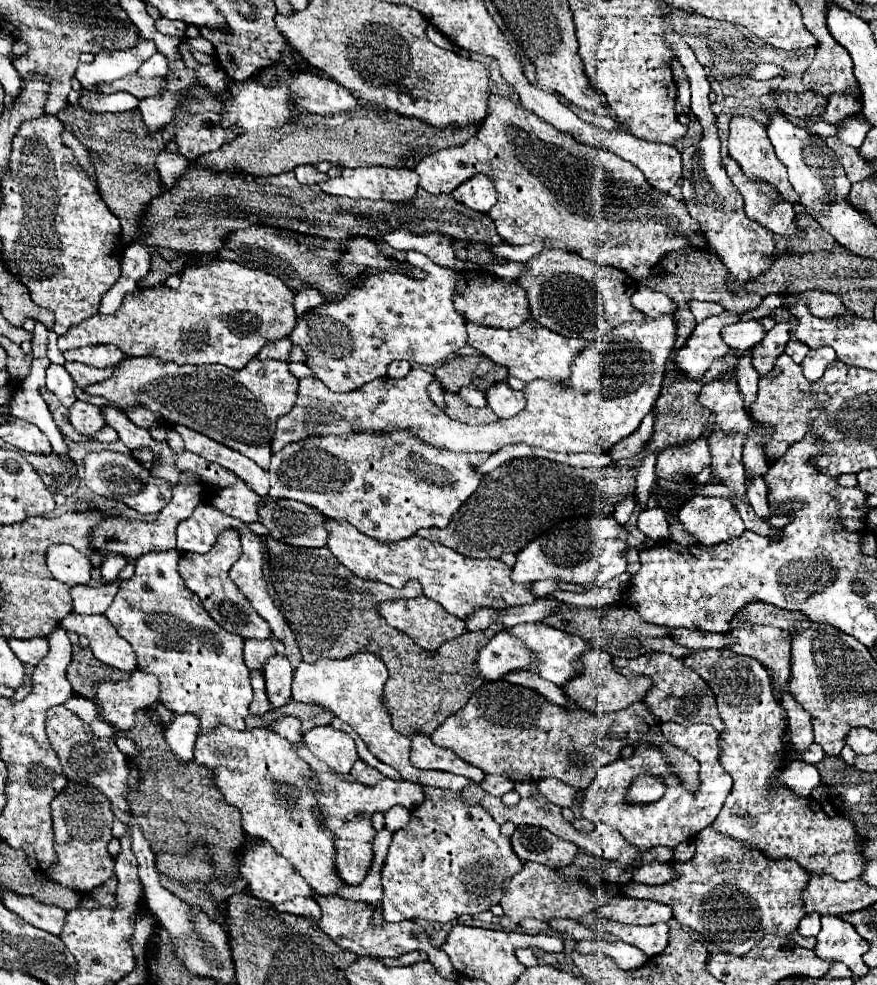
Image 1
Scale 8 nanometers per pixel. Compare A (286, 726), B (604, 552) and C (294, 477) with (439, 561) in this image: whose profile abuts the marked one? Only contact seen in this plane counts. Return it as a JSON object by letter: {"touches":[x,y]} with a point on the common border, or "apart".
{"A":"apart","B":{"touches":[516,581]},"C":{"touches":[366,534]}}

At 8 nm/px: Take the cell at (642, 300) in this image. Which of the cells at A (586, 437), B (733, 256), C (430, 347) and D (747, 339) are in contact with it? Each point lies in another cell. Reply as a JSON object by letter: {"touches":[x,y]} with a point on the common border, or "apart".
{"A":{"touches":[659,316]},"B":"apart","C":"apart","D":"apart"}

